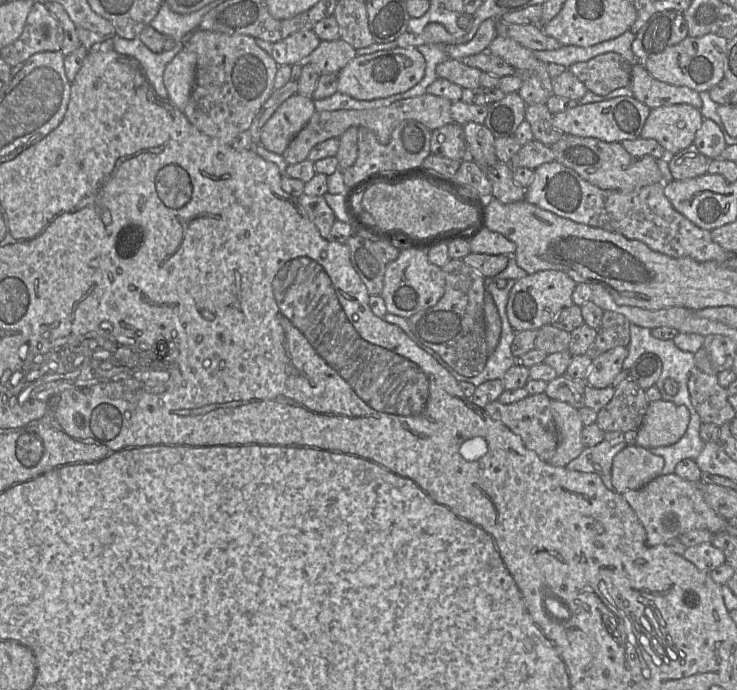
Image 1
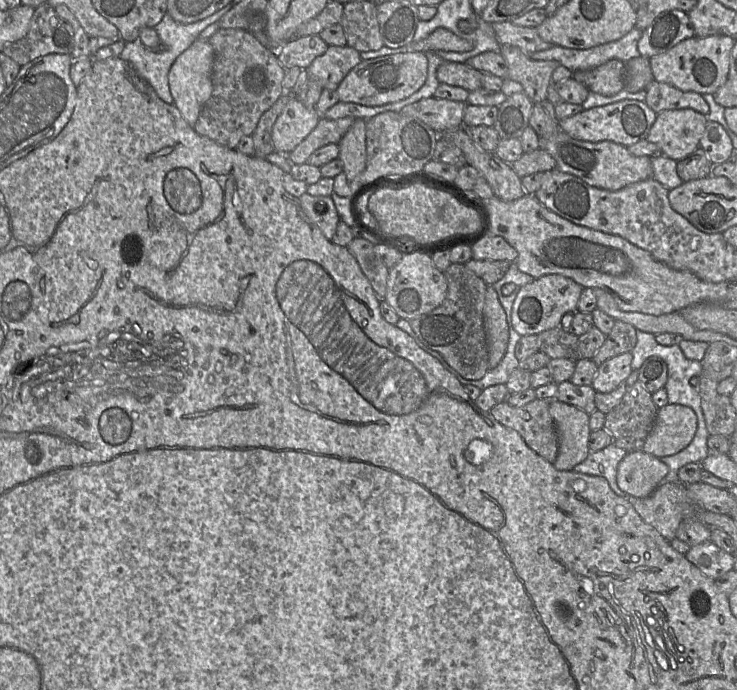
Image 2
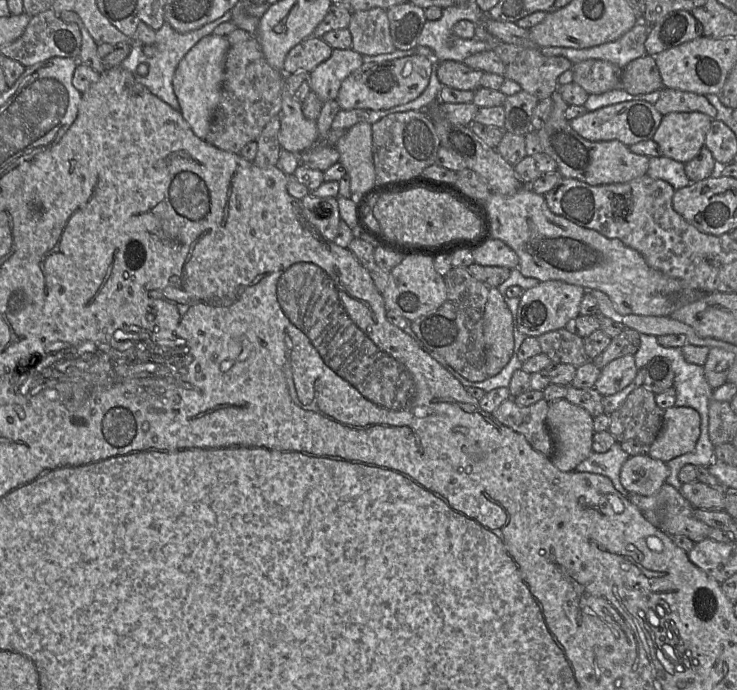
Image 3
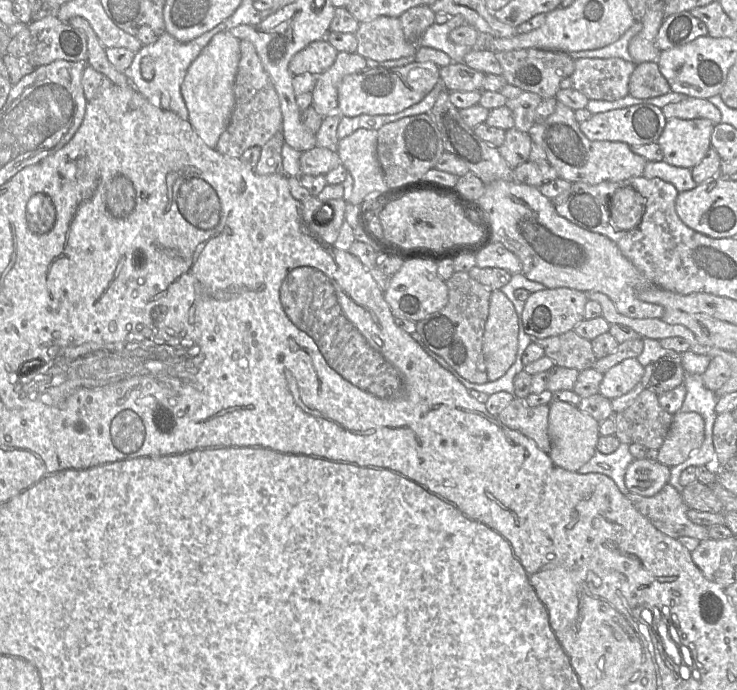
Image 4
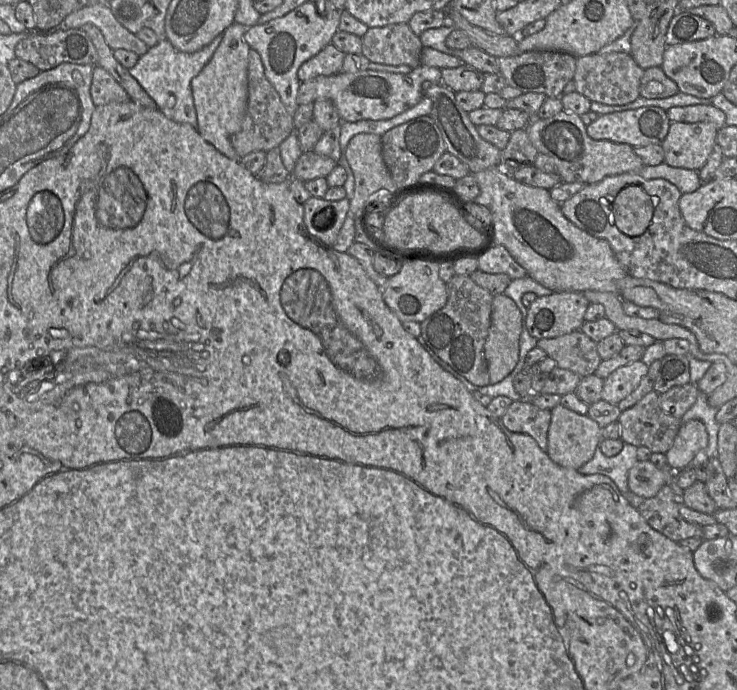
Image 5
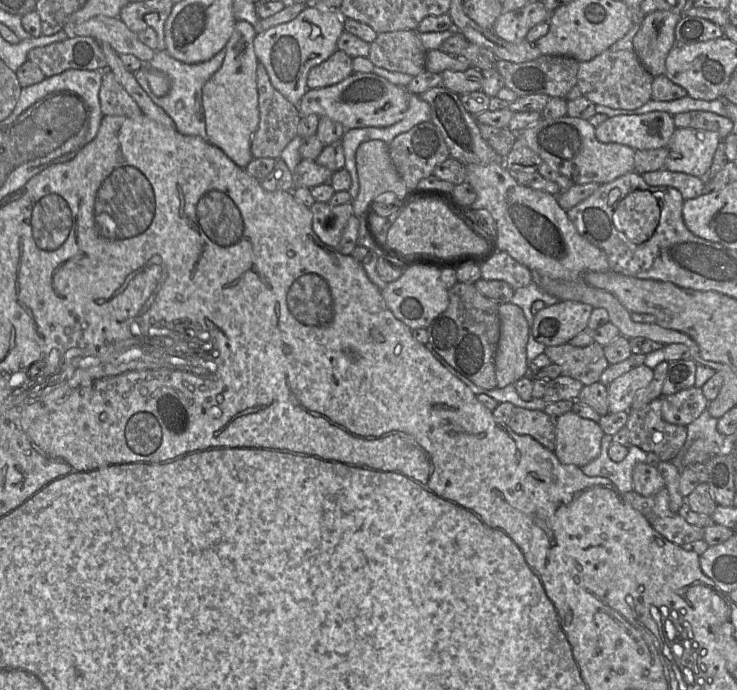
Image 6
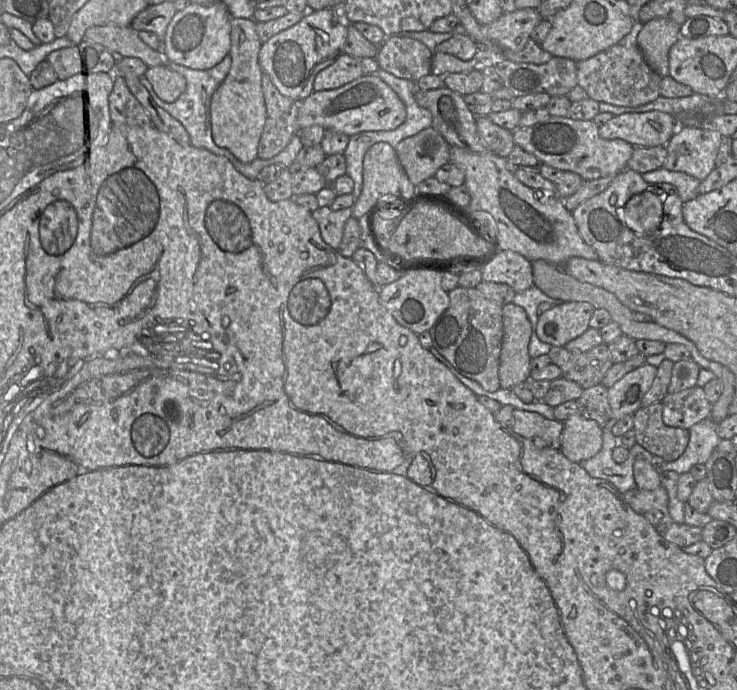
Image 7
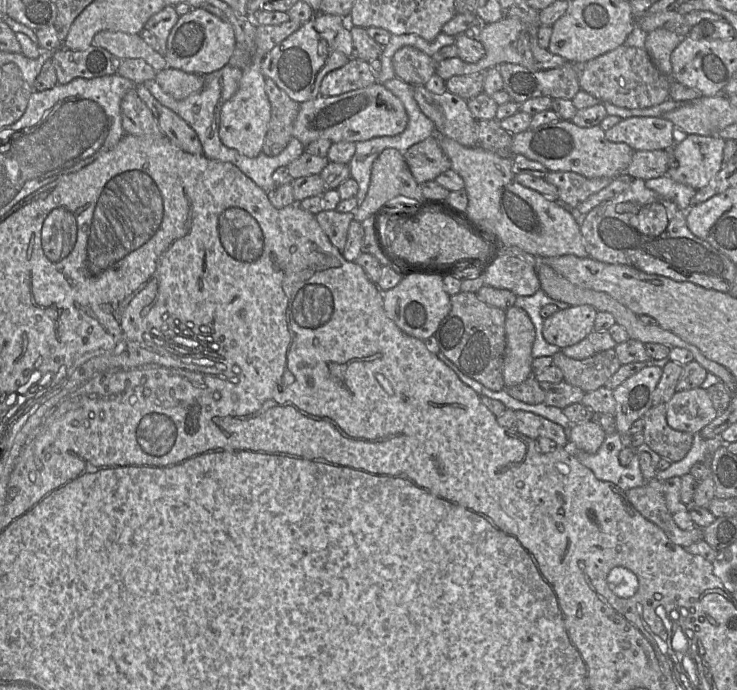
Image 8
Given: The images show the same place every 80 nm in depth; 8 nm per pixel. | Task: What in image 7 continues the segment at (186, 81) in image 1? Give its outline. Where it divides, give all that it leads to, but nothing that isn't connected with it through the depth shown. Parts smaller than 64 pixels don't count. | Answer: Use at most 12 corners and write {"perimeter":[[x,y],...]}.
{"perimeter":[[231,17],[230,70],[211,98],[214,142],[255,160],[266,121],[252,19]]}

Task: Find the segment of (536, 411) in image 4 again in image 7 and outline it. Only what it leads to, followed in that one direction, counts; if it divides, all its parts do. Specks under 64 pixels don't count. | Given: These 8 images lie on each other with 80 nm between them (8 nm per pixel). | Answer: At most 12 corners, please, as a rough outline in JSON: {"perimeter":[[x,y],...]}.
{"perimeter":[[514,409],[511,429],[560,449],[563,423]]}

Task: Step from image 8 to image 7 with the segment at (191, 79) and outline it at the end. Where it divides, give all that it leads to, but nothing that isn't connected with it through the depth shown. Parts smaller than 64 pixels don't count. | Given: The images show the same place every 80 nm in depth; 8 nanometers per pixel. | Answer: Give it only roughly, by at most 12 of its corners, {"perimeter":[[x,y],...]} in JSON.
{"perimeter":[[165,65],[148,67],[145,78],[166,102],[186,89],[185,78]]}

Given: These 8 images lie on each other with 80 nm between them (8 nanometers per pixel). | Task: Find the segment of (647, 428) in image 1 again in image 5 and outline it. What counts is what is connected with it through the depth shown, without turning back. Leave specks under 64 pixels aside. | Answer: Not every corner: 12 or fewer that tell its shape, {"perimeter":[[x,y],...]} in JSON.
{"perimeter":[[702,421],[682,423],[665,454],[682,471],[707,445]]}

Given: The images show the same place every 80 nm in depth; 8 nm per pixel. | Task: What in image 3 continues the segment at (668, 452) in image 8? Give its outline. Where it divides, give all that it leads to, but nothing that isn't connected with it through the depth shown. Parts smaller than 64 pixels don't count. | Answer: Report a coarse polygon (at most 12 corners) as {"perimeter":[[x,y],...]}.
{"perimeter":[[637,387],[609,415],[617,443],[650,446],[662,428],[656,394]]}

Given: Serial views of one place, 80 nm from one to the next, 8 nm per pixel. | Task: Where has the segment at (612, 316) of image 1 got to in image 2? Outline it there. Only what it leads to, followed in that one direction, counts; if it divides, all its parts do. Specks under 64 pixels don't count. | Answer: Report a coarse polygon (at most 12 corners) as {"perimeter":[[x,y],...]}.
{"perimeter":[[615,320],[604,344],[592,357],[596,365],[627,352],[637,329]]}

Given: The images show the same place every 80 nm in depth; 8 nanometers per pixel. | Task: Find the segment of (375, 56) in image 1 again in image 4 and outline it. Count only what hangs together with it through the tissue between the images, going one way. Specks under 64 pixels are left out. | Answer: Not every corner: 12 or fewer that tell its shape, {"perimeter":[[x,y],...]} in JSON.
{"perimeter":[[368,68],[338,88],[339,114],[390,115],[420,102],[440,68]]}

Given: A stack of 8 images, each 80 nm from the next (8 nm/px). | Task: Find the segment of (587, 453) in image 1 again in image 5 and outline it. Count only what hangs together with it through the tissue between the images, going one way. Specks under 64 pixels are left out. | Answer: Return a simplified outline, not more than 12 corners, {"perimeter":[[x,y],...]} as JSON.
{"perimeter":[[624,443],[621,452],[605,456],[598,447],[577,470],[605,475],[621,494],[630,491],[629,470],[637,462],[637,447]]}

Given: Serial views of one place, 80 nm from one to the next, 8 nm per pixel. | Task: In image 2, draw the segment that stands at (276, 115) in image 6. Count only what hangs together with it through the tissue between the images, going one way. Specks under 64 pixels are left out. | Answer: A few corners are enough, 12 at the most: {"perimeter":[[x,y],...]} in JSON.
{"perimeter":[[221,28],[193,128],[236,149],[285,92],[277,51]]}

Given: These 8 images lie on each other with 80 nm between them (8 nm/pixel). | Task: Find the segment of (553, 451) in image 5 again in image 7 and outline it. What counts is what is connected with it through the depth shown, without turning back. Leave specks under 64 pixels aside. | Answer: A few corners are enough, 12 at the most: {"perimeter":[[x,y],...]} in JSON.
{"perimeter":[[572,415],[563,422],[560,451],[571,462],[594,457],[603,429]]}

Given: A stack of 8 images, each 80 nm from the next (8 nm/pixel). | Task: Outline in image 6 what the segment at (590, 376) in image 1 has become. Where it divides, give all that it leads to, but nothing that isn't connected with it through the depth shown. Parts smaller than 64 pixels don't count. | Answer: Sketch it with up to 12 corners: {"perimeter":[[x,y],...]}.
{"perimeter":[[645,364],[607,386],[612,413],[631,409],[635,396],[653,379]]}

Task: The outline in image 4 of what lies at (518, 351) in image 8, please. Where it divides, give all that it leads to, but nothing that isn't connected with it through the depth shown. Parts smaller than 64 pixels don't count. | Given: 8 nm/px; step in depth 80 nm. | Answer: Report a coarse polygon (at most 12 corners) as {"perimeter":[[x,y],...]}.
{"perimeter":[[491,292],[483,335],[489,381],[501,378],[518,350],[518,317]]}

